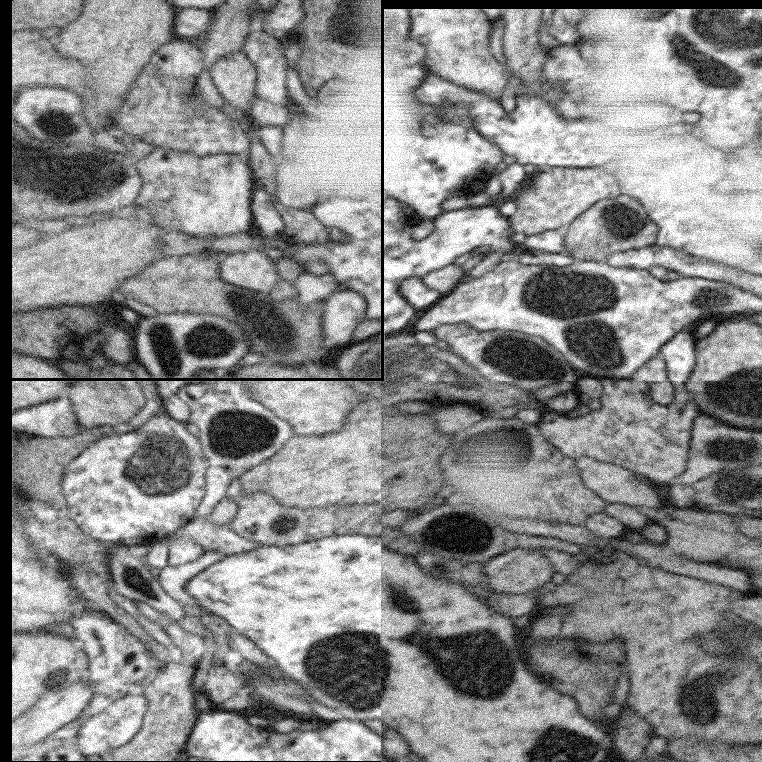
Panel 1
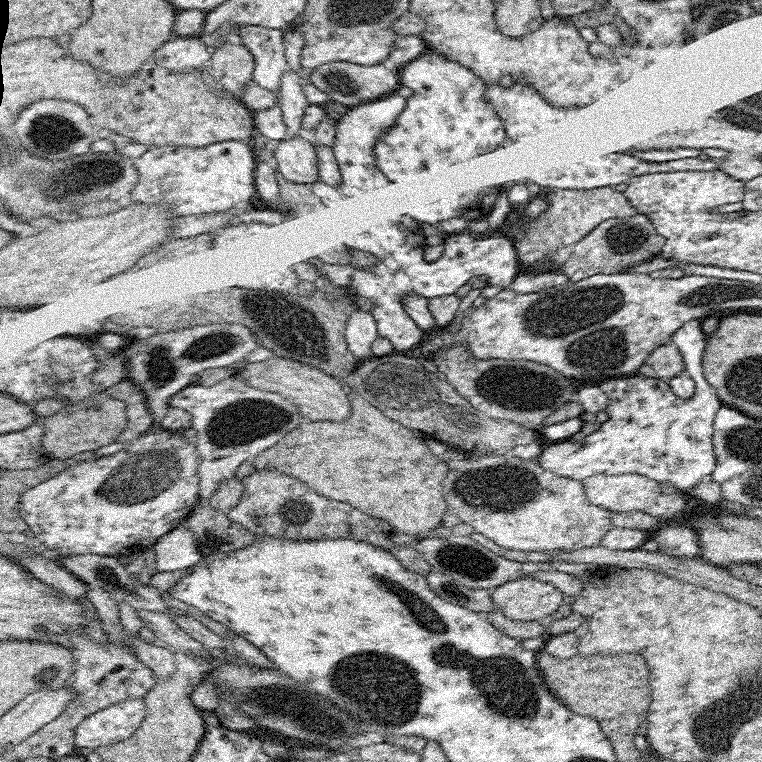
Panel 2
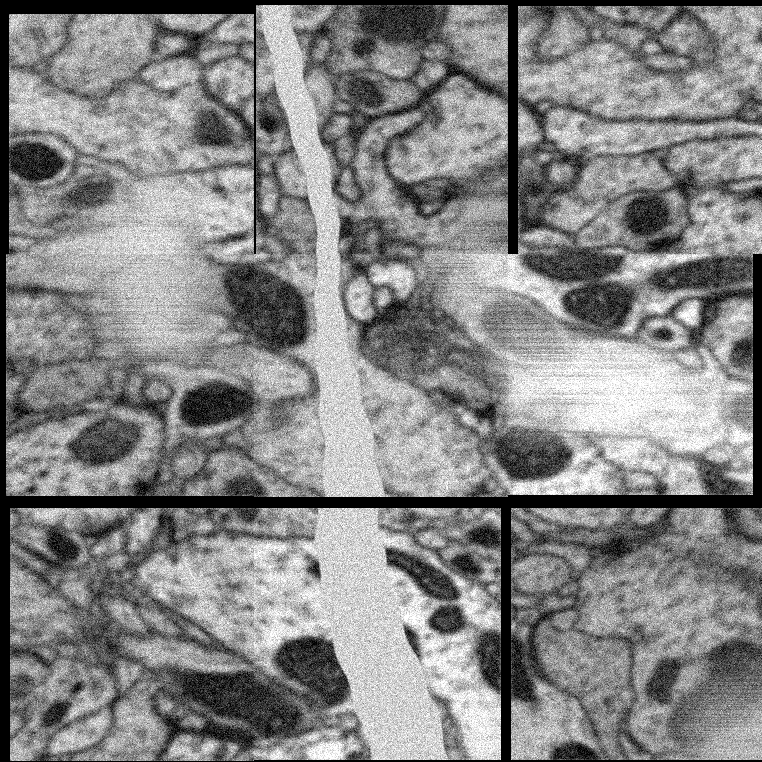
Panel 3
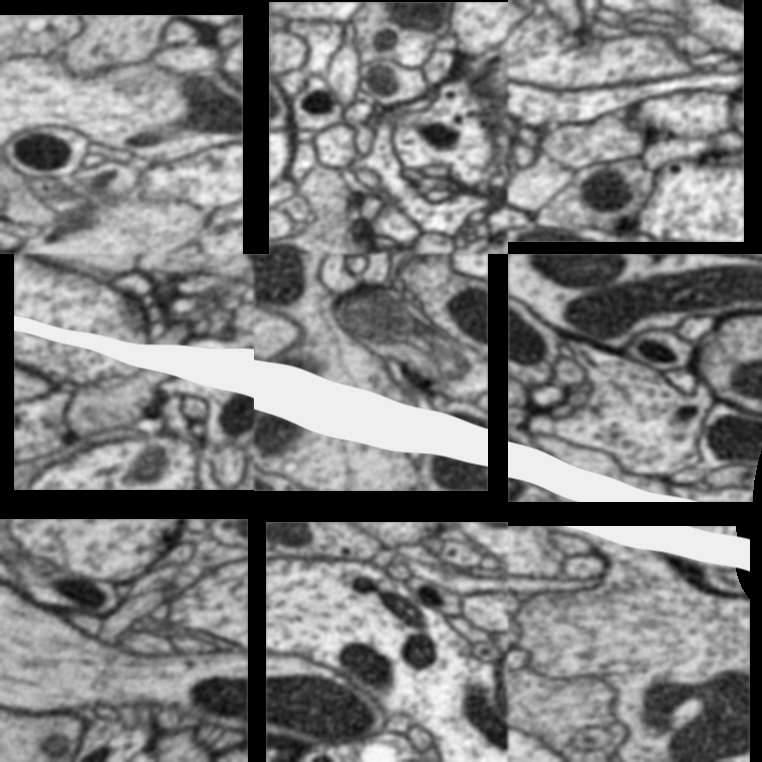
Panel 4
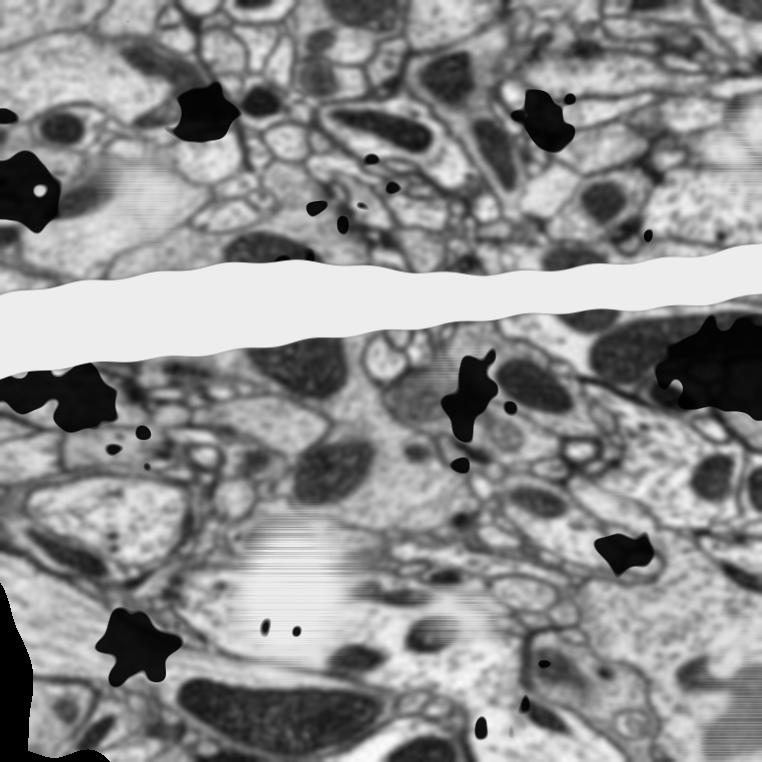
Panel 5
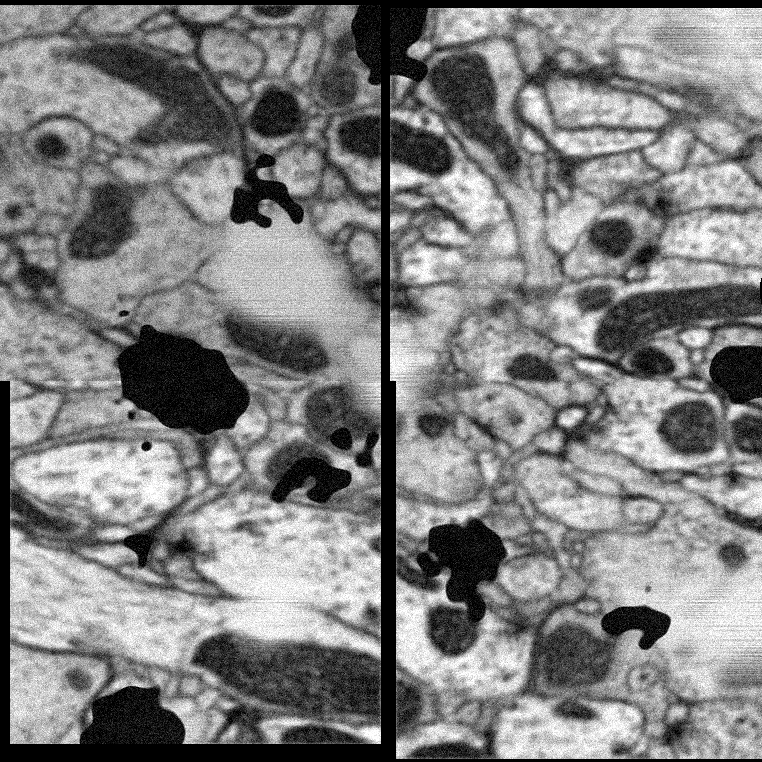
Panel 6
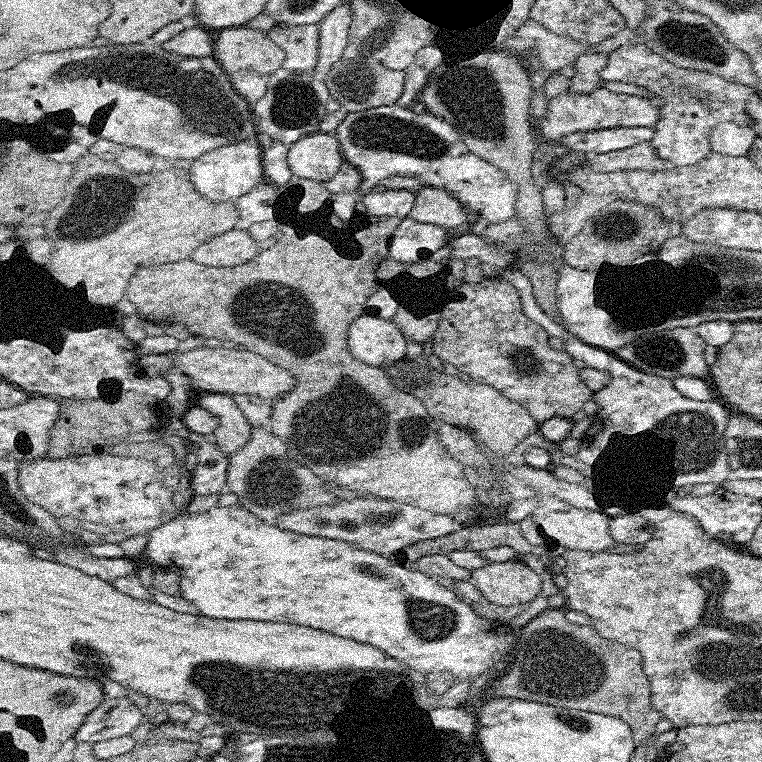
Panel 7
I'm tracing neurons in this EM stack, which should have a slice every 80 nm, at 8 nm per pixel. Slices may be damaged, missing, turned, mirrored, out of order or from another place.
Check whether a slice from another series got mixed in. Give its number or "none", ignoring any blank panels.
none

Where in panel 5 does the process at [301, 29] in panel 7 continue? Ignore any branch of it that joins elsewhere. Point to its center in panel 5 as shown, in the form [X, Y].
[261, 41]

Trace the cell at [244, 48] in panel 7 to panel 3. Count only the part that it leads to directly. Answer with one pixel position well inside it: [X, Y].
[231, 80]

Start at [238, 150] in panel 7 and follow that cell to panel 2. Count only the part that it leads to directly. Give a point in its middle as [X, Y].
[198, 181]

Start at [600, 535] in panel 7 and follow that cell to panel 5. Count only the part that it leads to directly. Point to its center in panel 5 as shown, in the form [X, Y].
[541, 507]

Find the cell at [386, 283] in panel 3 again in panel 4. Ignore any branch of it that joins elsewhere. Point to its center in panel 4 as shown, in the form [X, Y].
[378, 273]

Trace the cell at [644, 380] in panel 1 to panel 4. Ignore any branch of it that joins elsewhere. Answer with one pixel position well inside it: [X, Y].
[661, 350]

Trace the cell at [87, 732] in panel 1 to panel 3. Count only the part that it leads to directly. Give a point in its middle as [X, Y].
[84, 735]

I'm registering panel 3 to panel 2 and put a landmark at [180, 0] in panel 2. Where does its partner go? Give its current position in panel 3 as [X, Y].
[166, 23]

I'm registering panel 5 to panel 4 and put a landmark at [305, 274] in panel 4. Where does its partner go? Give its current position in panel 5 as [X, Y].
[344, 358]

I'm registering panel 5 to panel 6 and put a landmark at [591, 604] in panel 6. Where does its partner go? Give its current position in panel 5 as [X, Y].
[585, 636]

